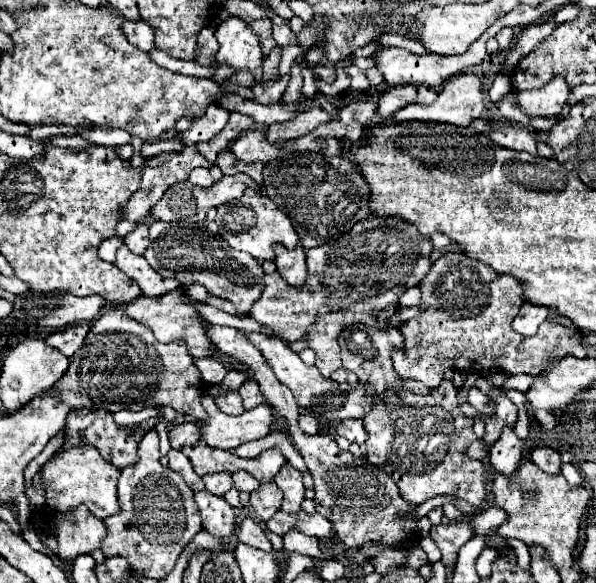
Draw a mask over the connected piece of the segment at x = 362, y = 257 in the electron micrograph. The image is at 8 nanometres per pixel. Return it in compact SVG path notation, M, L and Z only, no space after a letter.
M372 216L372 218L366 218L366 220L360 220L358 224L354 224L354 228L350 230L350 232L346 232L342 238L338 238L338 240L334 240L334 242L330 242L330 246L320 246L320 248L314 248L314 250L308 250L308 252L312 252L312 254L328 254L328 268L324 270L324 272L314 272L314 274L310 274L310 290L308 288L294 288L294 286L290 286L290 284L286 284L282 278L280 278L280 274L278 272L272 272L272 274L266 274L266 290L262 292L262 298L252 306L252 310L250 310L250 316L254 318L254 320L258 320L258 322L262 322L262 324L266 324L266 326L270 326L280 338L284 338L286 342L296 342L296 340L300 340L302 336L306 336L308 334L308 342L310 342L310 348L316 352L316 368L320 370L320 374L324 376L324 378L328 378L334 370L338 370L338 368L342 368L342 362L340 362L340 346L338 346L338 334L346 328L346 326L350 326L350 324L368 324L368 326L382 326L382 328L386 328L386 318L390 318L392 314L396 314L396 310L398 310L398 298L400 298L400 294L404 294L408 288L412 288L412 286L418 286L420 282L422 282L422 278L428 274L428 270L430 270L430 266L432 266L432 262L430 262L430 254L432 254L432 250L434 250L434 246L432 246L432 240L430 238L422 238L422 234L418 234L418 230L416 230L416 226L410 226L410 222L406 222L406 220L402 220L402 218L398 218L398 216L380 216L380 218L376 218L376 216Z

